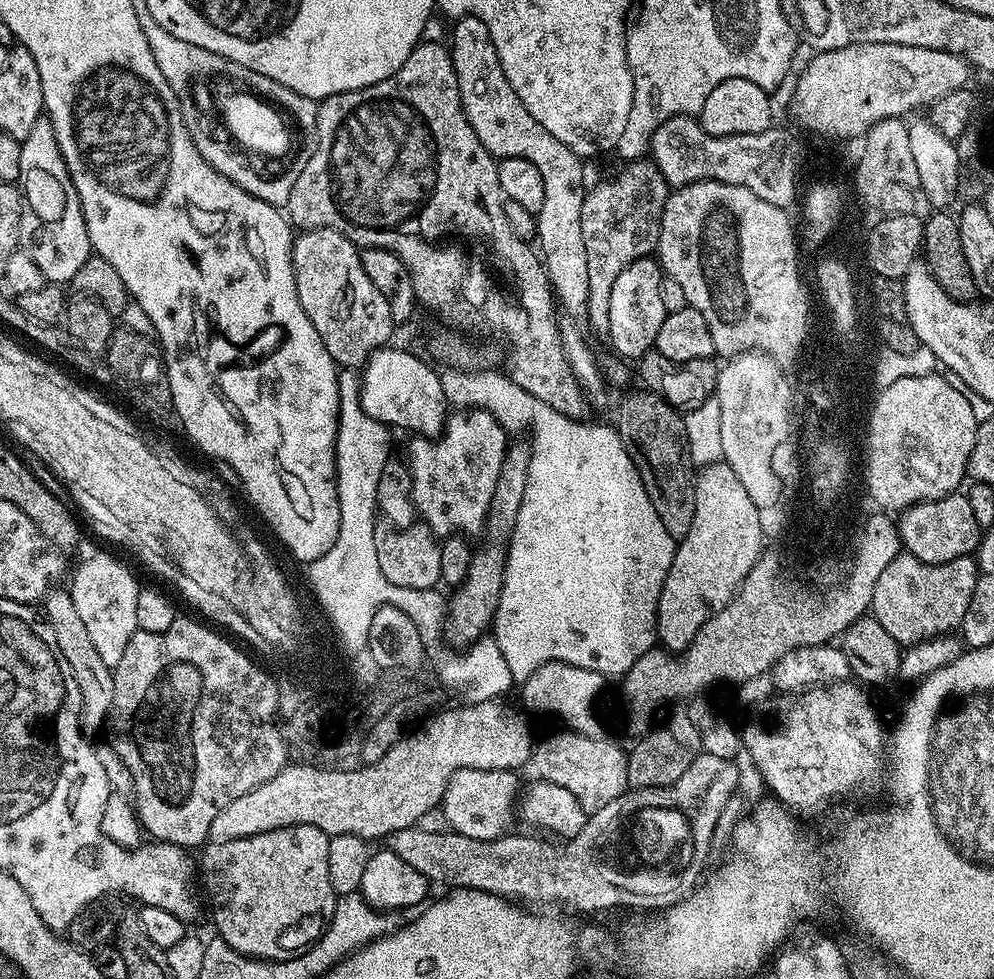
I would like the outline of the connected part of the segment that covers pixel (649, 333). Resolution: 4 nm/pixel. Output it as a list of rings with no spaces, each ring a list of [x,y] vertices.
[[[655,259],[634,262],[618,274],[618,282],[614,282],[614,291],[610,294],[610,326],[607,331],[607,335],[612,336],[617,357],[639,358],[645,352],[653,351],[666,315],[664,298],[662,269]]]

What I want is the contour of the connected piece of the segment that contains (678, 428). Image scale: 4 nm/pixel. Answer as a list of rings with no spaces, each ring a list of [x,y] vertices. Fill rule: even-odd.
[[[639,391],[630,393],[621,402],[618,431],[635,459],[636,469],[640,472],[661,522],[665,524],[669,534],[682,538],[694,522],[697,477],[692,457],[689,456],[684,416],[681,409],[668,400],[663,400],[657,392]]]

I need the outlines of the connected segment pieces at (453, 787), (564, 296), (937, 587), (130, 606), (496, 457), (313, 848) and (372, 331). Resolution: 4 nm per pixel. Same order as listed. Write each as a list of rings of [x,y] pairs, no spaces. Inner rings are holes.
[[[463,768],[451,776],[450,782],[440,803],[445,818],[450,822],[449,829],[468,838],[480,841],[496,840],[505,832],[516,814],[516,801],[519,776],[515,771],[484,771]]]
[[[462,16],[455,24],[450,51],[464,113],[486,150],[493,156],[521,156],[538,166],[546,186],[546,202],[535,217],[542,263],[559,303],[560,300],[564,303],[570,315],[583,317],[588,310],[590,274],[586,271],[586,242],[582,236],[586,183],[584,168],[580,165],[583,164],[581,157],[558,142],[558,138],[554,138],[554,134],[550,134],[550,130],[546,130],[546,126],[538,123],[530,110],[526,110],[500,65],[486,22],[476,16]]]
[[[901,554],[882,570],[874,586],[870,612],[901,646],[921,644],[923,640],[951,633],[963,625],[977,579],[977,561],[972,556],[954,558],[945,564],[927,564]]]
[[[100,552],[84,560],[72,576],[70,591],[78,612],[85,622],[94,648],[109,668],[116,668],[126,654],[130,638],[138,631],[138,594],[141,585],[136,576],[120,560]]]
[[[467,409],[451,413],[439,437],[413,440],[408,454],[412,499],[419,513],[432,512],[430,528],[435,535],[444,538],[463,532],[473,536],[483,531],[510,446],[506,436],[507,429],[496,416],[484,409]]]
[[[291,824],[285,828],[259,832],[246,838],[212,842],[216,844],[209,843],[203,849],[205,852],[201,854],[200,860],[198,856],[198,868],[199,871],[200,868],[204,871],[204,888],[212,895],[212,920],[216,923],[217,930],[220,931],[217,932],[219,939],[225,940],[235,952],[241,952],[244,956],[251,956],[253,960],[266,960],[269,962],[285,959],[289,954],[295,954],[307,948],[309,944],[313,944],[324,933],[328,923],[332,921],[338,899],[334,886],[330,886],[330,846],[328,845],[328,838],[329,836],[320,828],[315,828],[309,824]]]
[[[309,228],[301,231],[295,237],[292,246],[292,269],[296,271],[296,285],[298,286],[298,298],[302,302],[302,310],[314,322],[314,330],[322,338],[333,360],[341,369],[355,368],[368,363],[368,359],[380,348],[389,343],[394,329],[390,302],[370,282],[370,274],[362,268],[361,249],[353,244],[352,239],[339,228]]]

